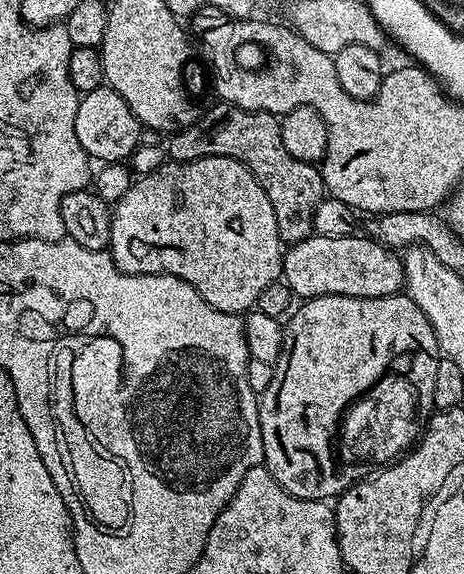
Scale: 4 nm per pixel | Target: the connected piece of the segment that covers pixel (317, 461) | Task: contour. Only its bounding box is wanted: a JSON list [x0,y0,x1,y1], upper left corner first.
[258,293,440,501]

